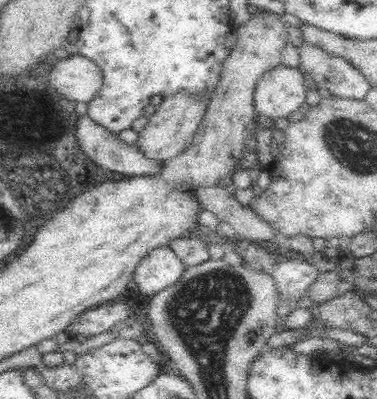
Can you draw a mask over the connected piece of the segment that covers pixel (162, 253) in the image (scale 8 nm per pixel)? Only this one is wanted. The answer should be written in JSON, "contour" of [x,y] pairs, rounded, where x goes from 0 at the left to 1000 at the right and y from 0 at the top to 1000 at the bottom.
{"contour":[[[446,612],[422,617],[401,634],[390,634],[355,672],[353,717],[403,744],[424,727],[462,714],[493,669]]]}

